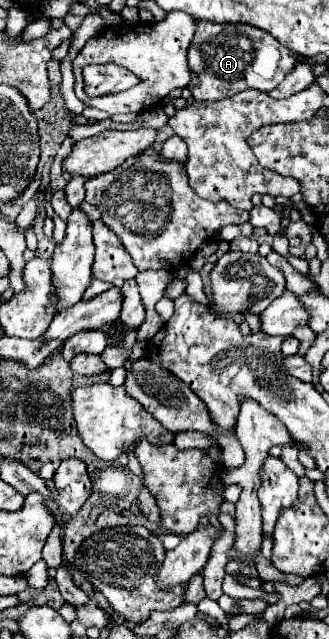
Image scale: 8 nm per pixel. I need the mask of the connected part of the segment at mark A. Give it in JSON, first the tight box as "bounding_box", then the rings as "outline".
{"bounding_box":[187,22,299,102],"outline":[[[197,22],[195,36],[187,50],[187,64],[191,70],[189,88],[195,100],[215,102],[247,88],[261,92],[273,90],[297,64],[299,56],[275,42],[271,34],[247,24],[215,24]]]}

